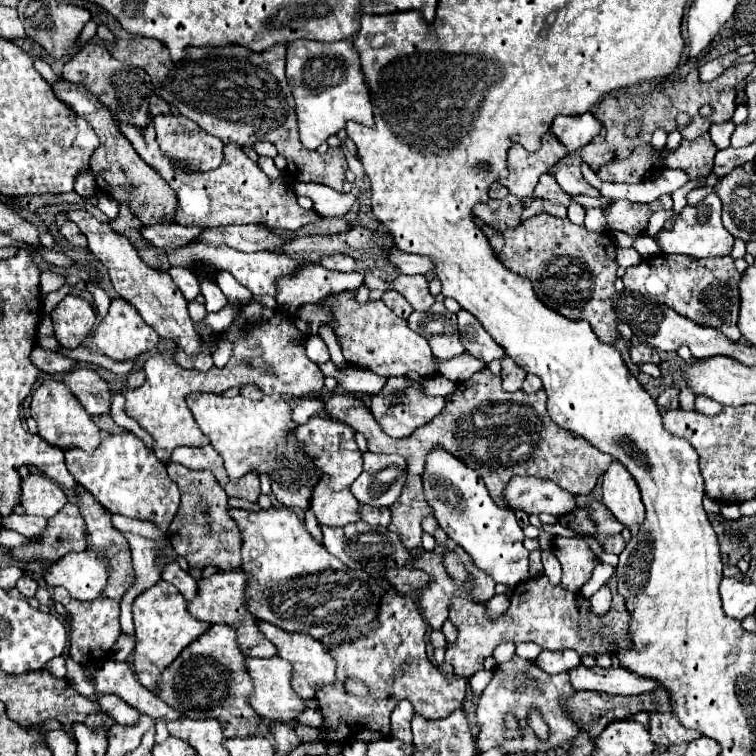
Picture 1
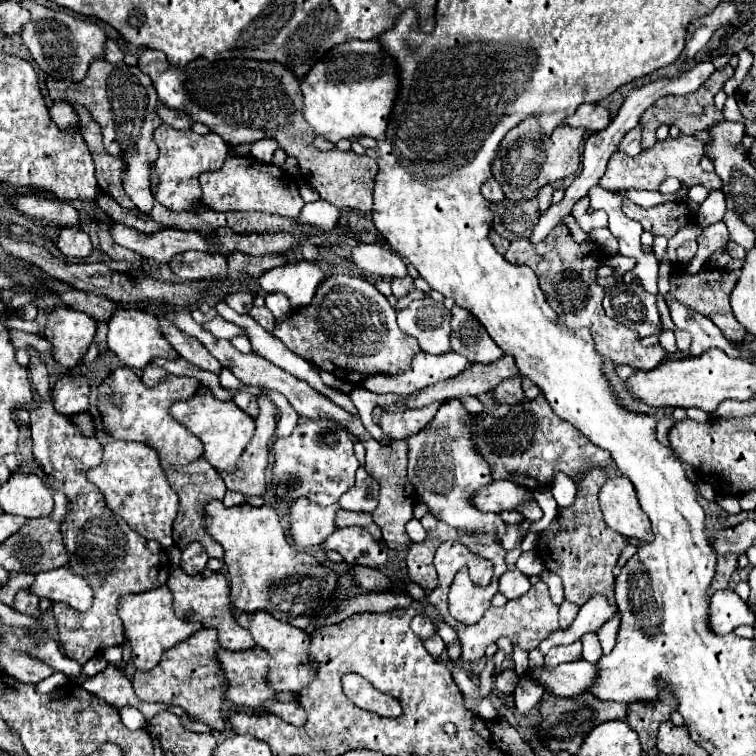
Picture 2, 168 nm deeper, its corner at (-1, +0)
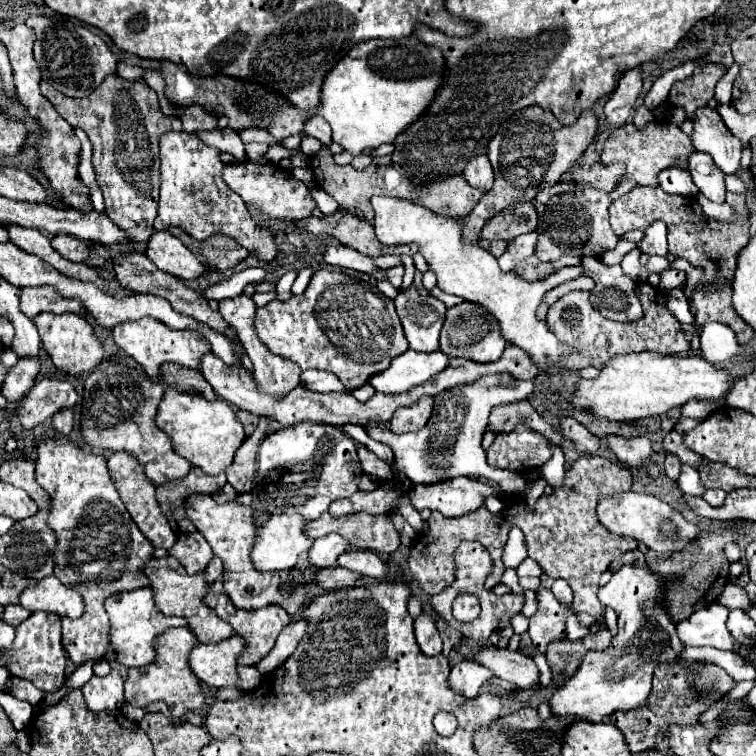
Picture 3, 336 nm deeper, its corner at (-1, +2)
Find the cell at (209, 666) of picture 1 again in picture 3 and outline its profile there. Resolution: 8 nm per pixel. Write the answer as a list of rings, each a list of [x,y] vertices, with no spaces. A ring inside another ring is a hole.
[[[176,627],[170,631],[164,631],[156,639],[156,661],[144,667],[132,667],[128,669],[128,679],[124,683],[126,687],[126,703],[134,707],[146,707],[152,701],[164,701],[174,719],[182,719],[186,711],[202,711],[206,705],[206,697],[202,691],[202,681],[194,675],[188,663],[188,655],[192,647],[200,645],[196,635],[192,635],[190,627]]]

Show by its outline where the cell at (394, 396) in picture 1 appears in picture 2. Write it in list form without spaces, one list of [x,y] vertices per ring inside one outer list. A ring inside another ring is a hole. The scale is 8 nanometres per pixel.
[[[432,403],[430,407],[412,409],[404,413],[380,413],[380,427],[390,439],[406,439],[416,435],[420,429],[428,425],[428,421],[436,415],[440,403]]]

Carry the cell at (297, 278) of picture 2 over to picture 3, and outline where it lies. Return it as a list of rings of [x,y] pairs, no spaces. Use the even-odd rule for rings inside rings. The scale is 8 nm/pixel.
[[[256,267],[256,269],[244,269],[240,273],[234,273],[232,277],[228,279],[222,279],[220,283],[208,287],[204,291],[204,297],[206,299],[216,299],[216,301],[222,301],[222,299],[228,299],[228,297],[236,297],[244,291],[246,285],[250,283],[262,283],[266,279],[268,271],[262,269],[262,267]]]

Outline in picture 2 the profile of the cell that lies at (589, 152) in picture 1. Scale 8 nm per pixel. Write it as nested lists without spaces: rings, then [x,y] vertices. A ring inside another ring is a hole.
[[[636,125],[632,131],[628,131],[628,133],[624,135],[624,139],[622,139],[622,143],[620,143],[618,149],[624,151],[626,155],[634,157],[634,155],[638,155],[638,153],[642,151],[640,139],[642,139],[642,125]]]

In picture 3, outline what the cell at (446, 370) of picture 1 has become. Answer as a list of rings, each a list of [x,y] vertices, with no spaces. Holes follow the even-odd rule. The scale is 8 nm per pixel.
[[[408,349],[404,355],[392,359],[386,371],[374,375],[370,385],[380,393],[406,393],[438,375],[448,365],[448,361],[450,357],[442,351],[418,353]]]

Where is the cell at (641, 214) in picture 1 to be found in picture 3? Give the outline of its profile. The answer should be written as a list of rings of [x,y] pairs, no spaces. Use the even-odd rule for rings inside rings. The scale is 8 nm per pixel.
[[[634,187],[630,193],[622,195],[610,205],[610,225],[616,235],[624,235],[630,229],[646,229],[652,221],[660,219],[668,225],[668,249],[672,255],[678,255],[686,261],[690,261],[694,267],[704,267],[706,277],[698,285],[704,287],[704,283],[728,283],[734,275],[736,267],[736,257],[748,245],[750,235],[748,235],[748,207],[744,195],[730,193],[730,205],[738,211],[740,223],[738,225],[728,225],[720,221],[712,221],[704,215],[702,207],[698,205],[696,197],[682,197],[682,195],[670,195],[664,193],[662,187]]]

